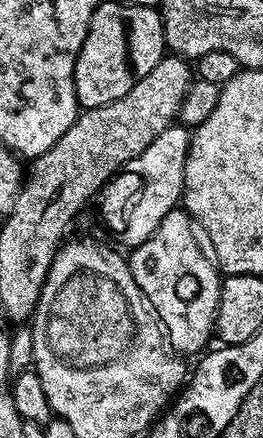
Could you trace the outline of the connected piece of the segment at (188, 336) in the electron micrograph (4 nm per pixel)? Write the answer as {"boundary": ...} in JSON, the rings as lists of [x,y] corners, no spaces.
{"boundary":[[[183,208],[171,209],[166,219],[162,219],[158,231],[154,231],[146,243],[135,246],[131,250],[132,257],[130,253],[127,258],[134,283],[138,283],[142,295],[156,312],[167,344],[180,355],[199,354],[205,348],[203,345],[207,343],[208,336],[213,336],[216,328],[220,298],[221,274],[213,258],[205,250],[205,254],[200,250],[195,232],[194,222]]]}

